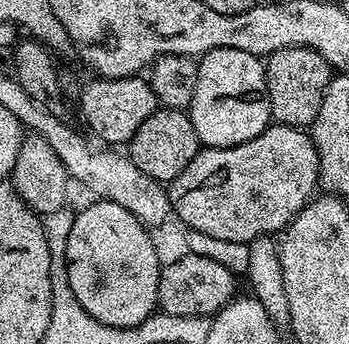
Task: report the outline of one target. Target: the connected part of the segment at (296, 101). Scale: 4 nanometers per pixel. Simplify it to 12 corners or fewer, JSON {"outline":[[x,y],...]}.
{"outline":[[288,47],[265,64],[270,118],[312,126],[333,76],[326,59]]}

